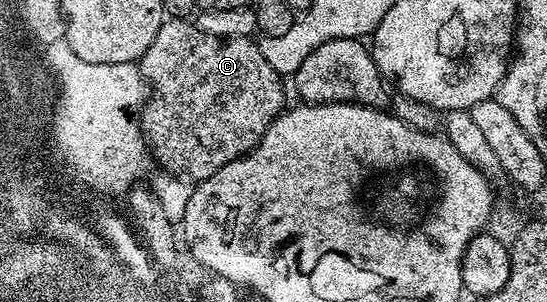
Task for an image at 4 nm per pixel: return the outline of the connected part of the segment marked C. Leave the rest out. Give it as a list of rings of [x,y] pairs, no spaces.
[[[167,17],[163,21],[160,32],[156,32],[156,40],[152,40],[152,48],[148,48],[148,52],[144,52],[144,56],[140,60],[140,69],[148,87],[146,105],[140,111],[140,129],[145,145],[147,147],[150,145],[155,160],[164,169],[171,170],[171,175],[181,176],[194,184],[203,182],[208,176],[212,176],[217,170],[224,168],[224,164],[232,164],[232,160],[242,158],[250,153],[257,146],[259,140],[266,135],[266,129],[273,124],[274,119],[283,113],[288,106],[286,90],[282,87],[283,75],[278,74],[276,68],[272,68],[272,64],[268,64],[268,60],[264,60],[264,52],[260,52],[258,42],[253,37],[221,38],[220,36],[212,36],[201,30],[193,21],[184,18]]]

